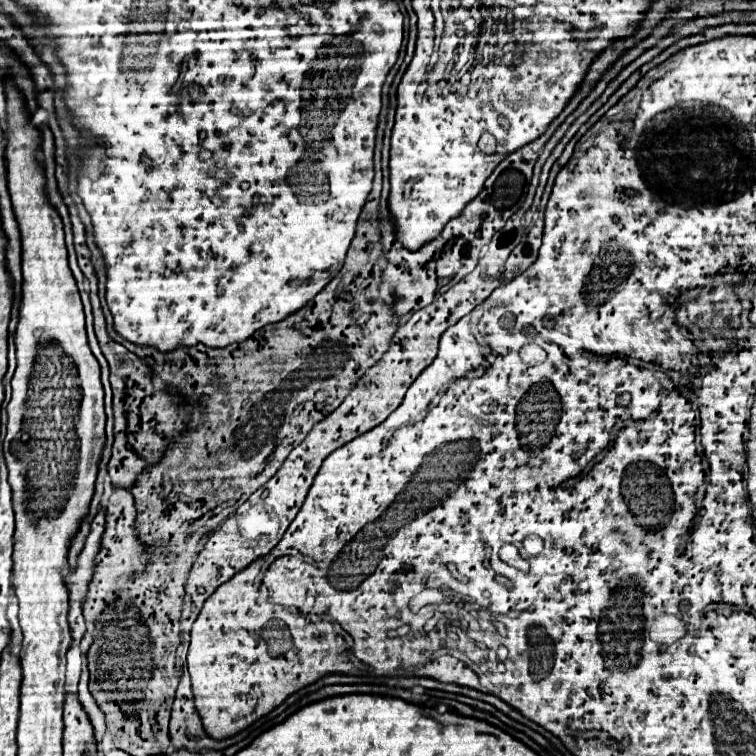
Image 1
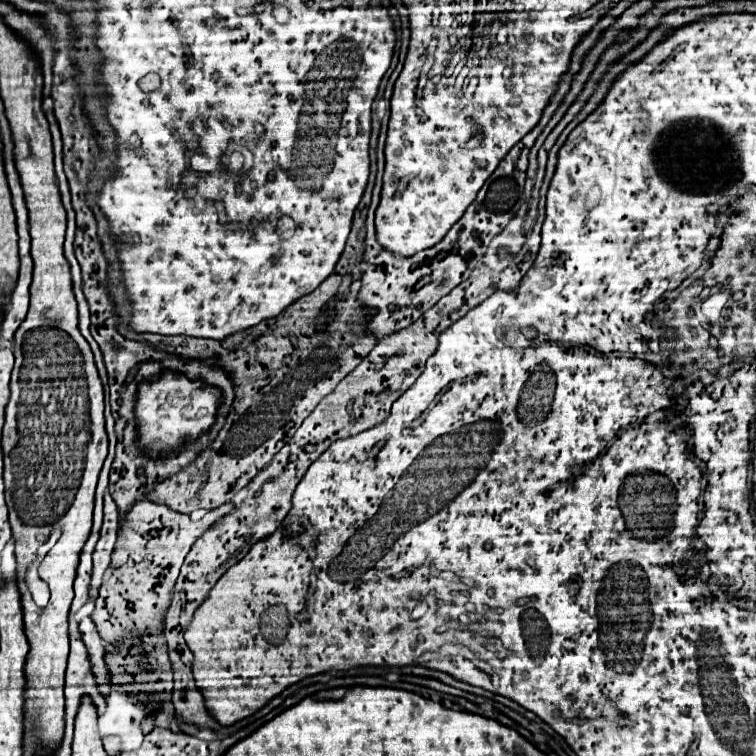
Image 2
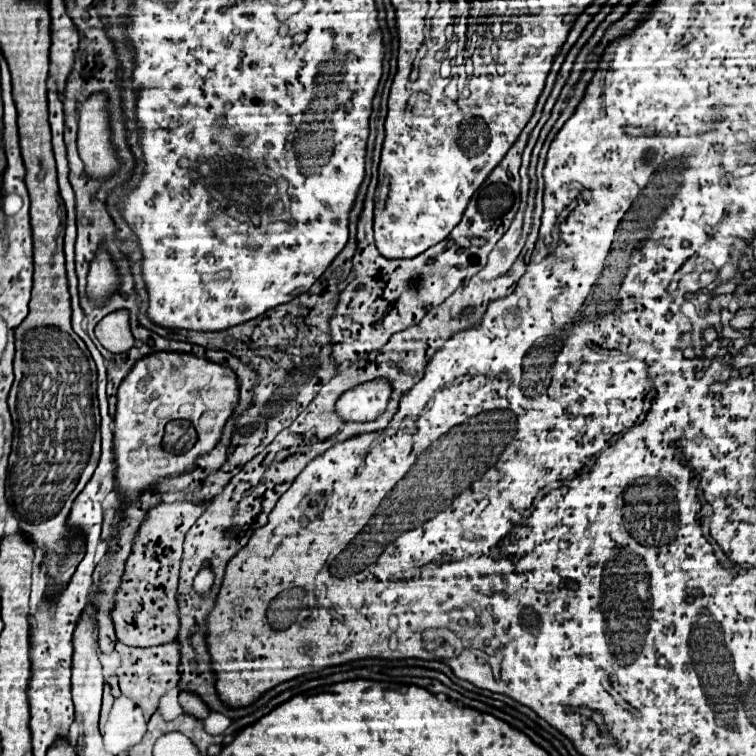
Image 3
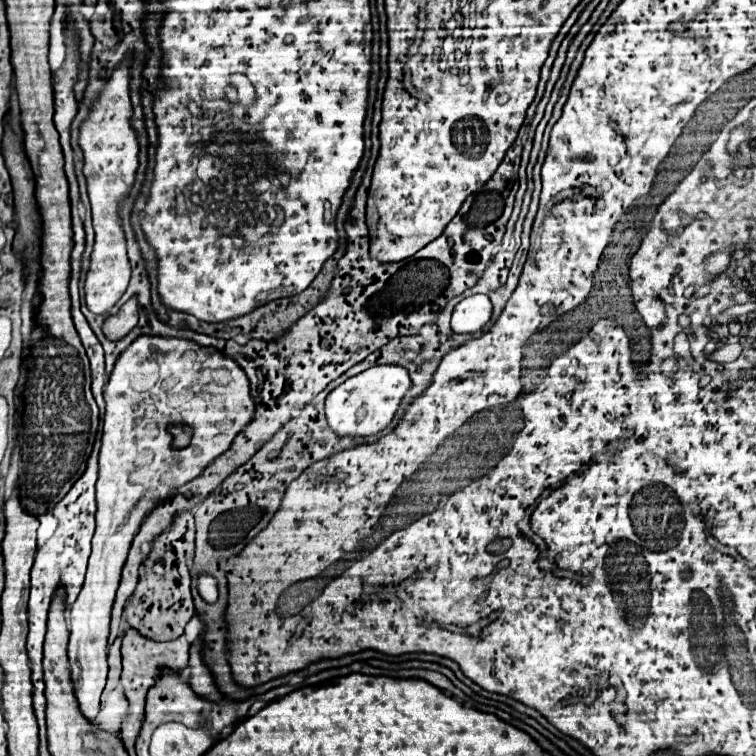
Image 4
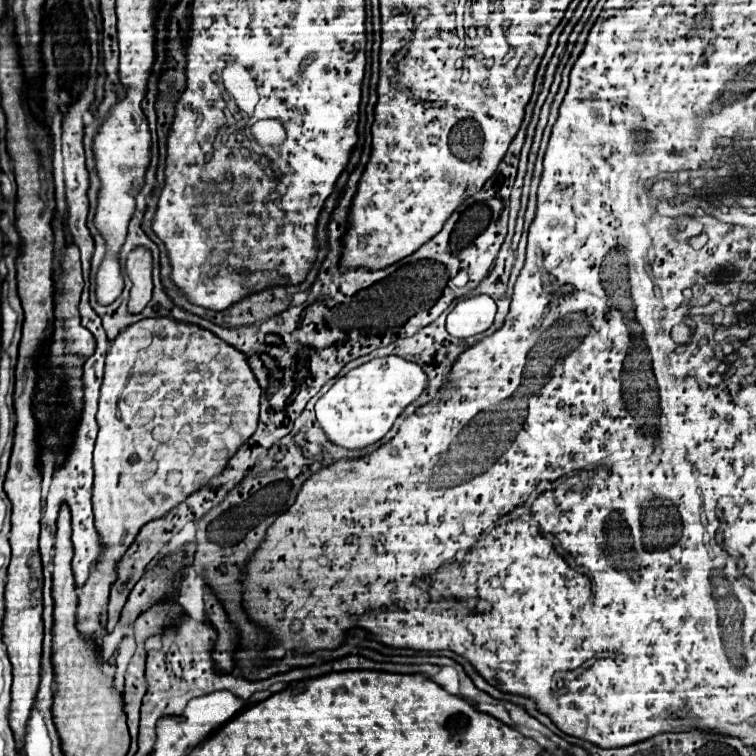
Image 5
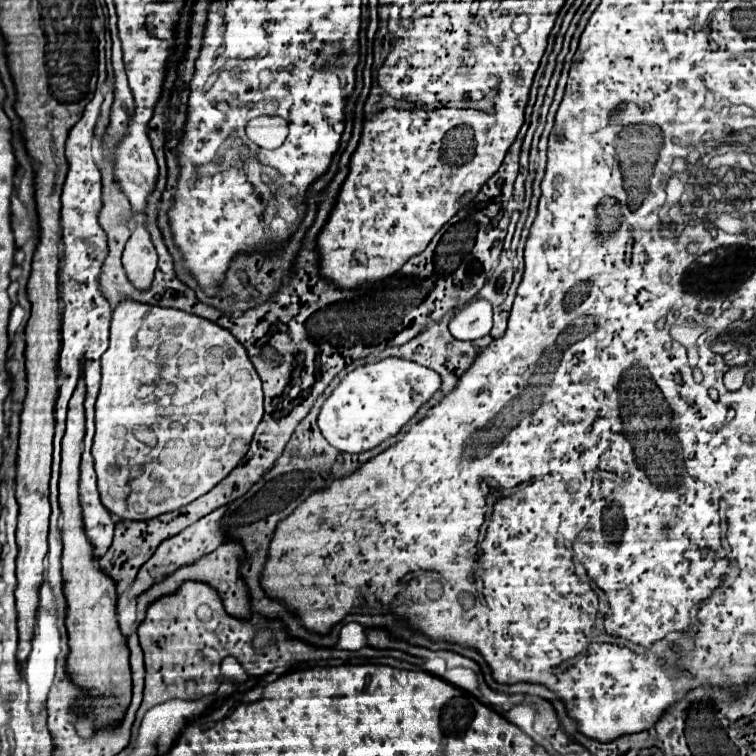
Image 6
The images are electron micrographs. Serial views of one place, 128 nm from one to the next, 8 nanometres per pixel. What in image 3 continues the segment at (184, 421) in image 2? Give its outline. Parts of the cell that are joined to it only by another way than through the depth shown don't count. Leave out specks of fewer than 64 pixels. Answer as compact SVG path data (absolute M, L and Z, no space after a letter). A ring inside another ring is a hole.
M158 352L136 362L136 368L118 388L116 420L114 420L114 460L116 460L116 492L128 502L142 490L166 476L178 476L192 468L200 454L210 452L220 436L226 420L238 402L236 374L220 364L196 358L192 354ZM170 420L190 420L198 432L196 446L186 454L170 454L162 450L164 426Z

